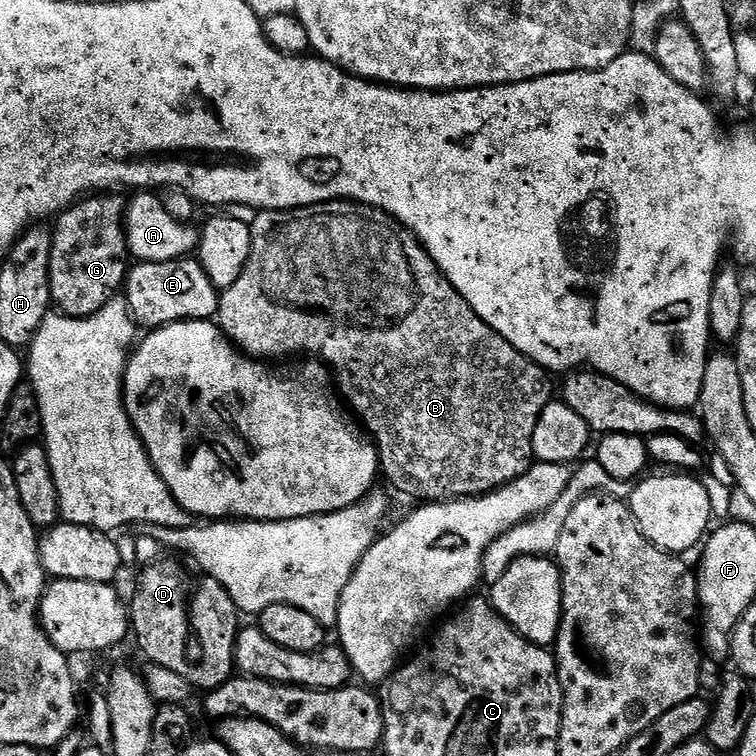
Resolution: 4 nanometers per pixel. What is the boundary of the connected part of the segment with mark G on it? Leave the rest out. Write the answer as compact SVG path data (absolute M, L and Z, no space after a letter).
M89 194L55 217L56 228L51 229L50 286L52 303L65 316L98 314L98 310L102 310L106 302L117 299L125 287L130 271L130 253L126 227L126 200L120 196L123 195Z

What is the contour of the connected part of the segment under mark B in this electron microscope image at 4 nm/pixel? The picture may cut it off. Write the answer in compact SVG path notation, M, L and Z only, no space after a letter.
M332 200L329 204L315 204L309 208L291 208L285 212L266 212L260 210L257 211L254 222L251 225L252 253L246 262L246 270L242 270L242 278L238 278L238 282L234 282L234 286L225 288L220 292L220 311L218 313L218 327L220 331L223 332L241 352L253 358L263 358L265 361L273 362L272 360L278 359L279 356L296 356L299 352L309 352L309 354L312 355L309 357L319 358L325 365L330 366L331 371L334 373L335 383L338 385L339 395L347 401L351 411L359 417L363 427L366 429L367 435L371 437L375 443L376 451L380 454L380 470L383 479L388 479L398 491L405 492L408 496L413 496L413 498L416 499L416 502L451 501L461 500L464 497L486 495L488 492L493 492L497 488L503 487L504 484L508 484L512 480L518 479L518 477L532 467L534 463L534 457L532 455L534 426L538 426L538 418L542 414L542 410L546 410L546 406L553 399L552 388L548 385L549 373L541 364L534 363L529 356L524 356L518 350L514 350L514 346L510 346L510 342L506 342L506 338L502 338L502 334L498 334L486 322L482 322L482 318L478 318L478 314L474 314L474 310L466 302L466 298L462 298L462 294L458 294L456 287L445 278L440 267L434 262L434 258L424 249L424 245L416 239L416 235L413 234L409 228L399 224L394 217L387 216L380 208L371 208L368 204L357 204L351 200Z

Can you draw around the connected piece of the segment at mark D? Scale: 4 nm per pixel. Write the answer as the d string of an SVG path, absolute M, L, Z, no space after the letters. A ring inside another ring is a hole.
M159 558L139 569L137 594L130 601L130 632L136 636L143 658L149 664L166 666L174 674L182 674L192 683L193 689L220 688L233 677L236 670L236 642L240 636L242 621L235 595L212 576L204 576L196 588L190 604L188 627L188 572L176 560ZM190 633L195 634L203 645L204 657L200 663L186 660L186 642Z

